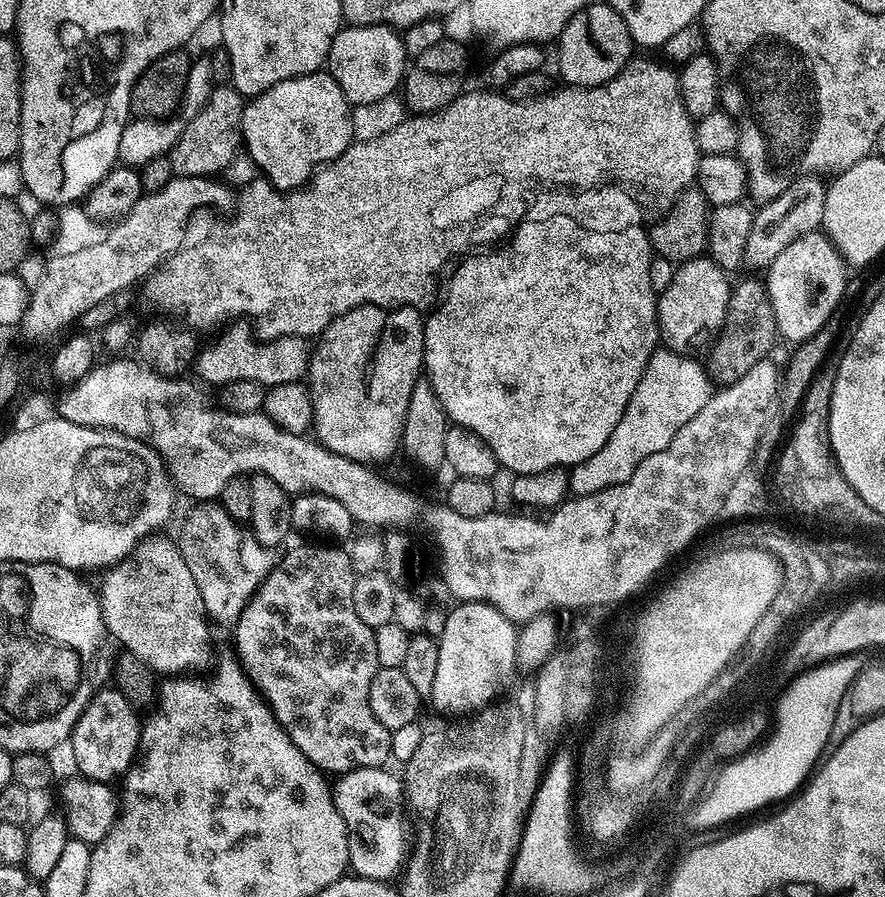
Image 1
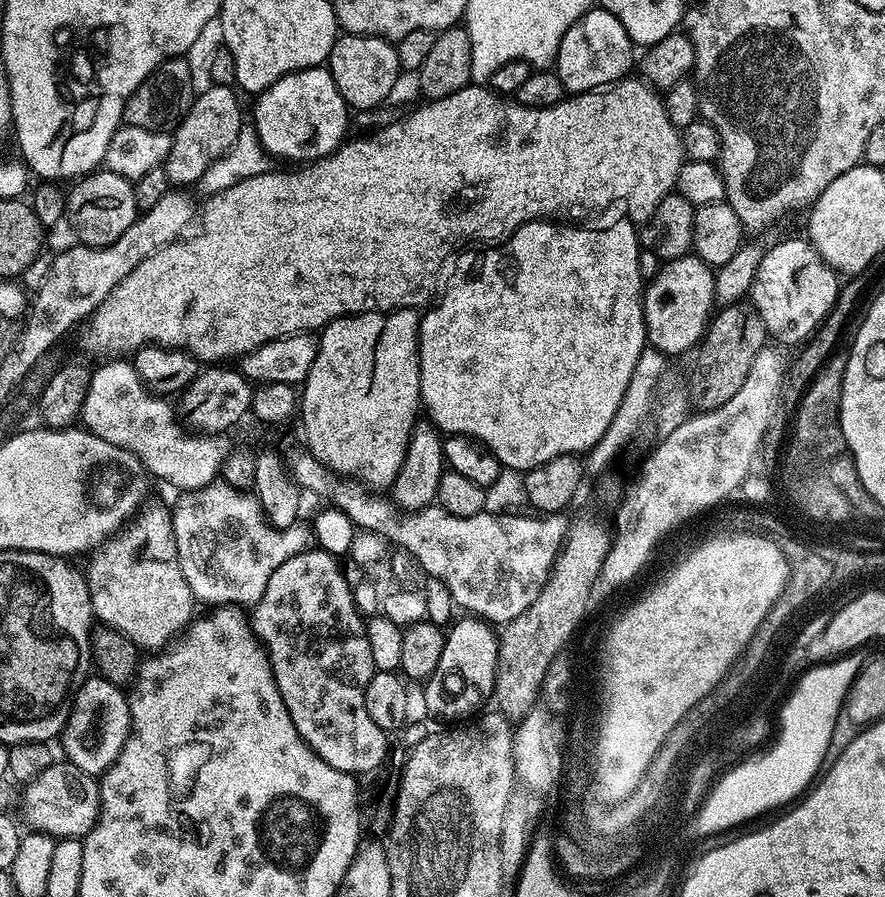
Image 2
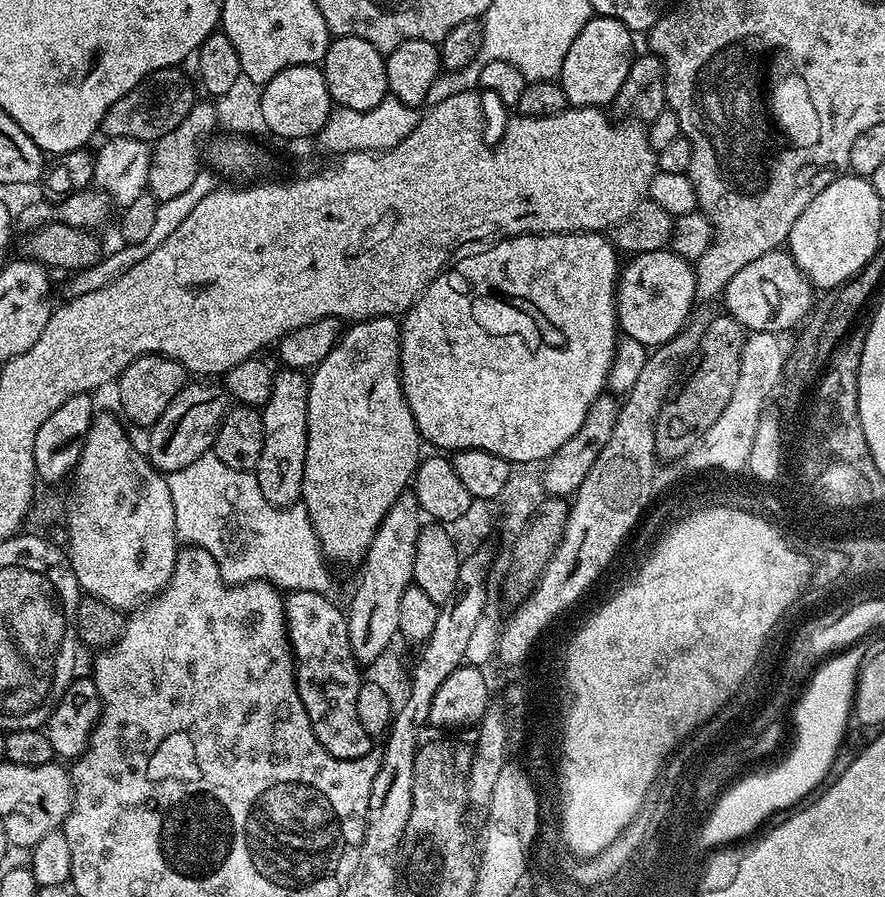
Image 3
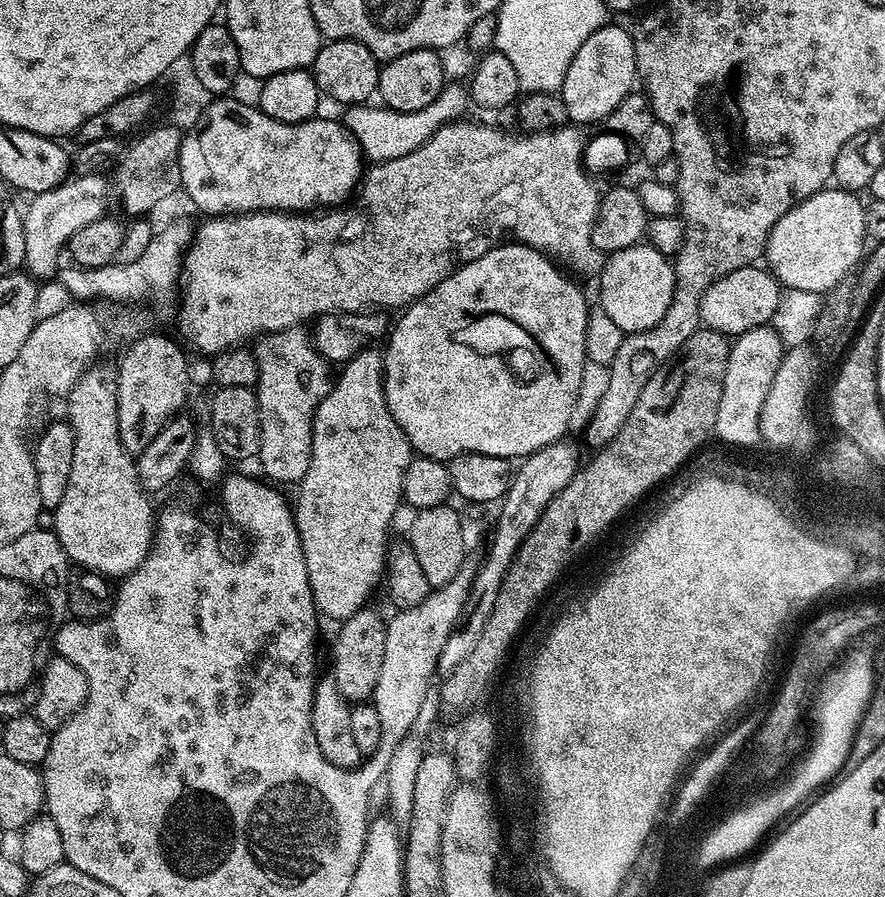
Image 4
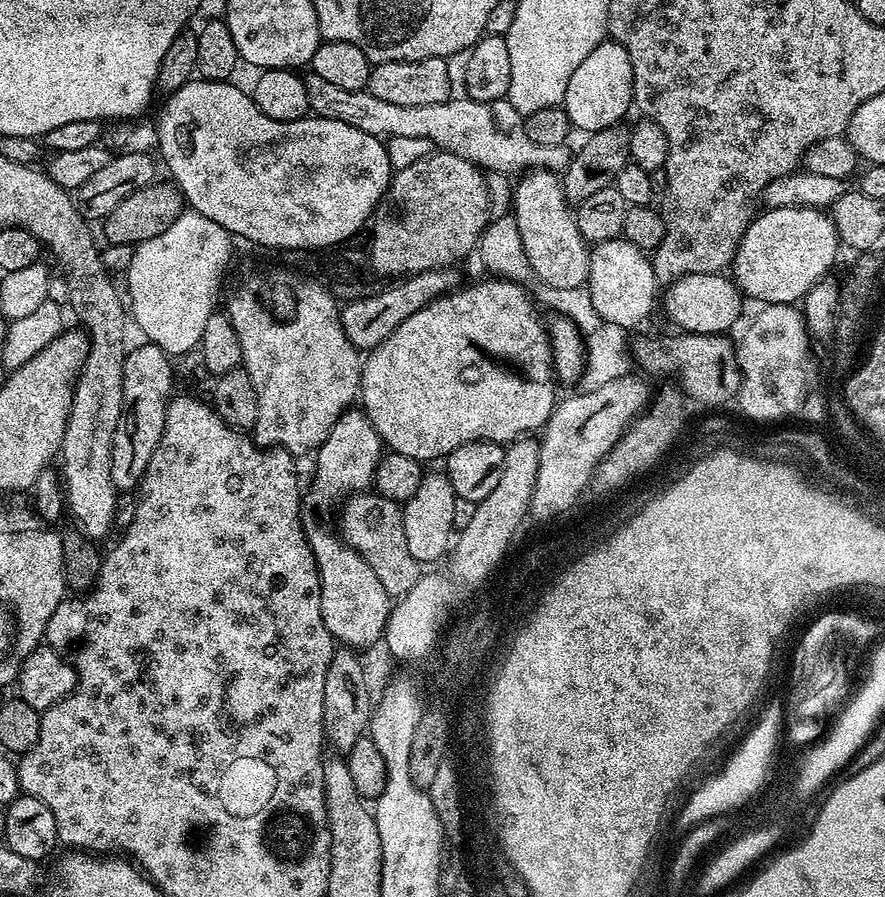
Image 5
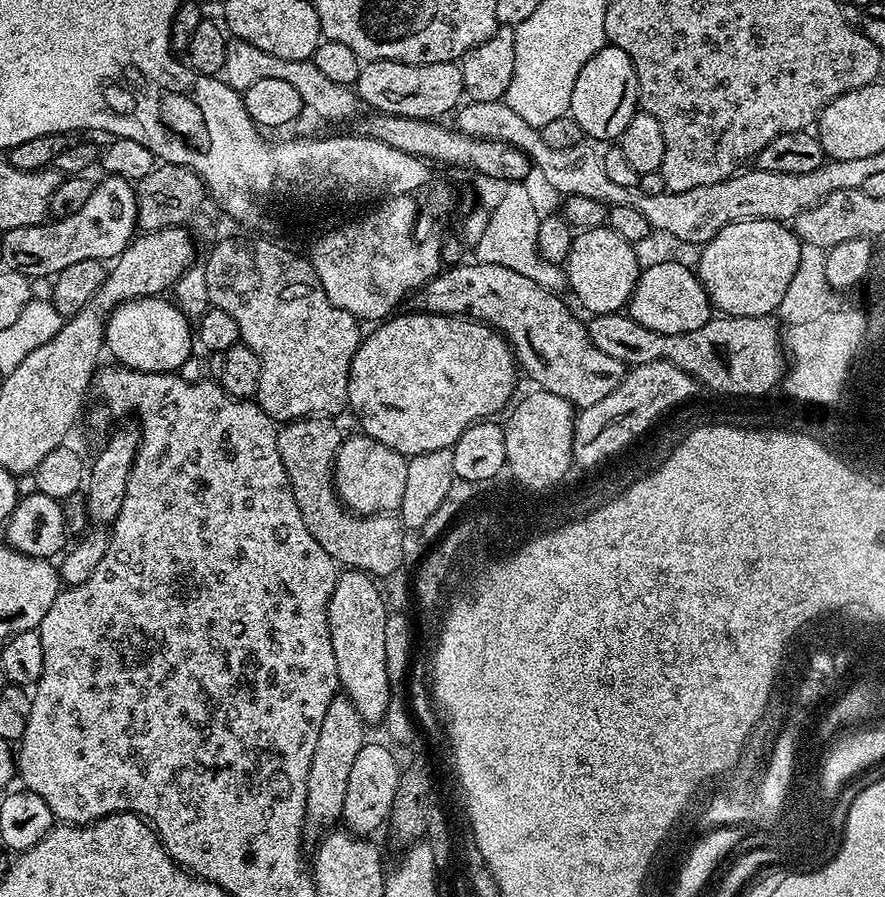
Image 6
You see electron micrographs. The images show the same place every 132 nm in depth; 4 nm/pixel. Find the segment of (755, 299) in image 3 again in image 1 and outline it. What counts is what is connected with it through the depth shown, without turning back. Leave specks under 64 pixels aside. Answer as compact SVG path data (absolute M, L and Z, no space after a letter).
M817 230L790 242L766 270L768 297L774 306L776 330L791 342L809 340L833 319L836 307L848 288L849 265L823 231Z

